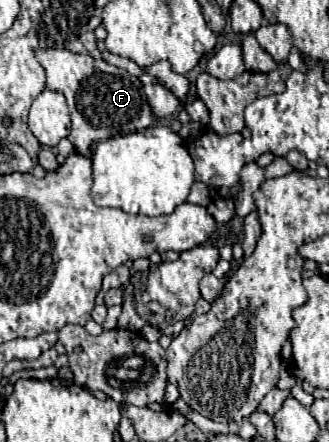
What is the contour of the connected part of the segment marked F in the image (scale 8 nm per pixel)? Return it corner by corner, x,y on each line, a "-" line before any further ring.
46,49
38,51
36,57
46,71
46,87
58,89
68,99
68,109
72,117
68,139
74,143
78,153
92,155
94,145
100,143
100,139
142,131
154,125
156,117
146,101
142,83
126,69
114,67
106,61
98,61
96,67
92,55
76,55
68,49

